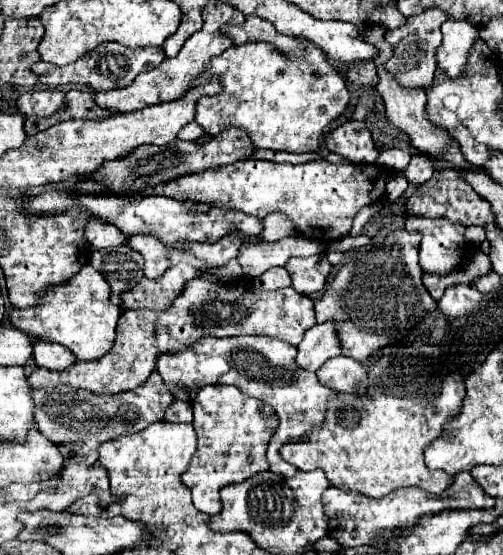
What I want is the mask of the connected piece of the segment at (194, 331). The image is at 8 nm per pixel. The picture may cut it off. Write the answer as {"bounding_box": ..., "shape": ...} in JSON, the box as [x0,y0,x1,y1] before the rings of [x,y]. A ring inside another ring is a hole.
{"bounding_box":[29,278,315,394],"shape":[[[193,278],[167,310],[125,310],[117,322],[117,338],[109,354],[95,362],[75,362],[75,366],[49,372],[35,368],[29,376],[33,388],[73,386],[93,394],[117,394],[135,390],[155,372],[157,358],[165,352],[181,352],[201,338],[231,338],[245,334],[275,336],[297,346],[303,334],[315,326],[313,300],[293,288],[261,290],[251,280],[233,280],[227,284],[209,284],[207,278]]]}

